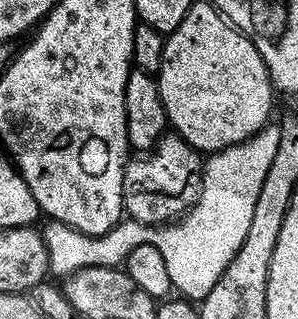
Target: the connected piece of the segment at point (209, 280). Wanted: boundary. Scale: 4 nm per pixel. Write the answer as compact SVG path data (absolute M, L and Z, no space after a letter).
M270 123L248 140L209 154L204 161L198 202L173 223L157 226L123 219L104 235L93 237L68 227L68 223L47 220L40 232L44 247L48 247L50 273L69 278L84 267L118 267L130 251L141 244L152 244L164 259L173 288L179 289L183 298L202 302L208 291L216 287L216 279L232 263L244 243L244 235L248 235L248 227L252 227L252 210L256 208L260 187L264 187L264 175L268 175L268 167L276 159L281 134L281 128Z

